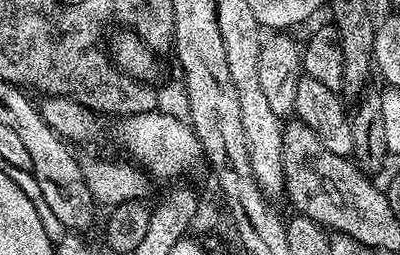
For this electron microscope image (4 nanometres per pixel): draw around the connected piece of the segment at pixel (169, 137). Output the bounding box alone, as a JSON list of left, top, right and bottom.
[119,109,201,178]

